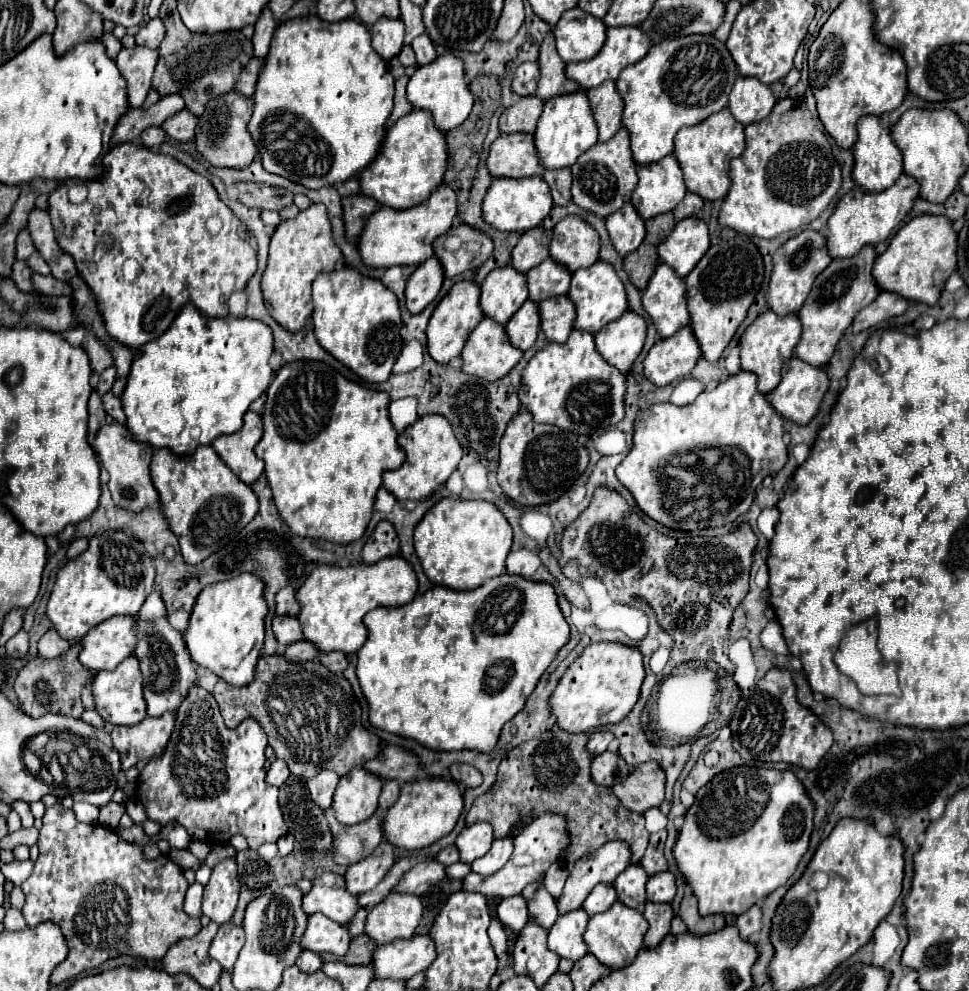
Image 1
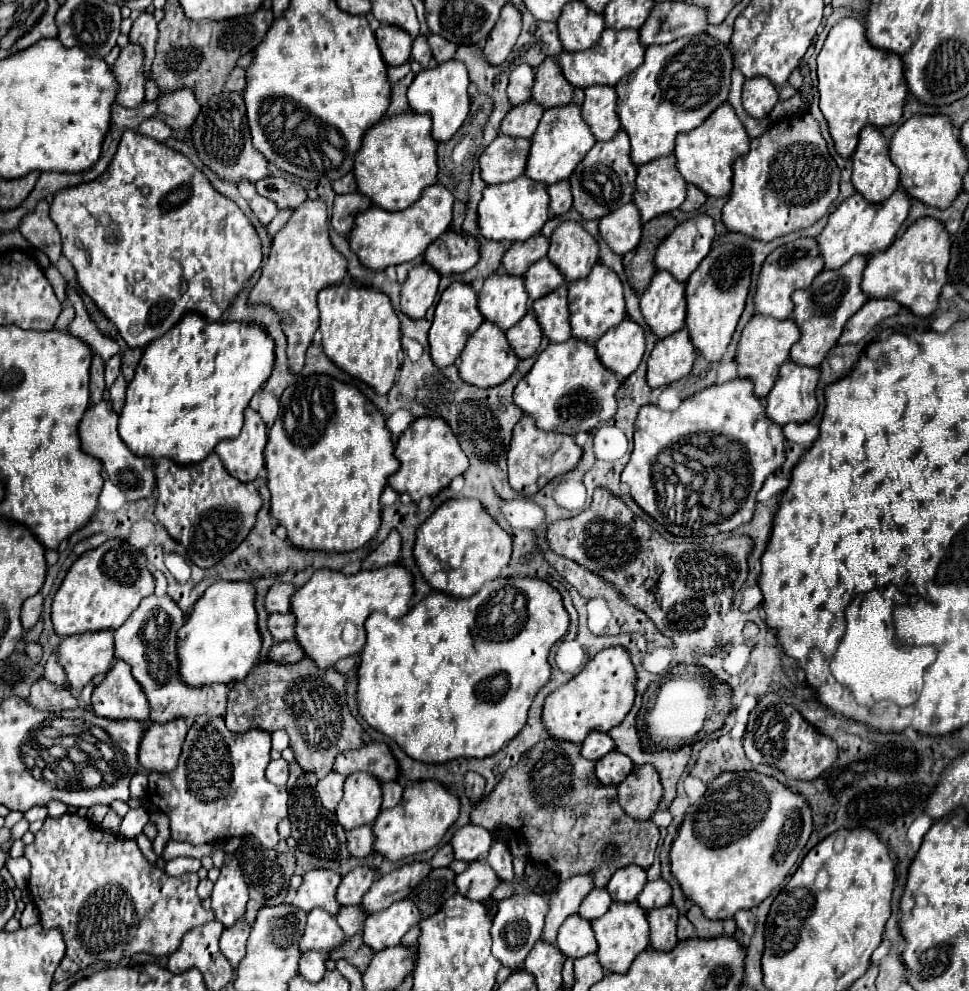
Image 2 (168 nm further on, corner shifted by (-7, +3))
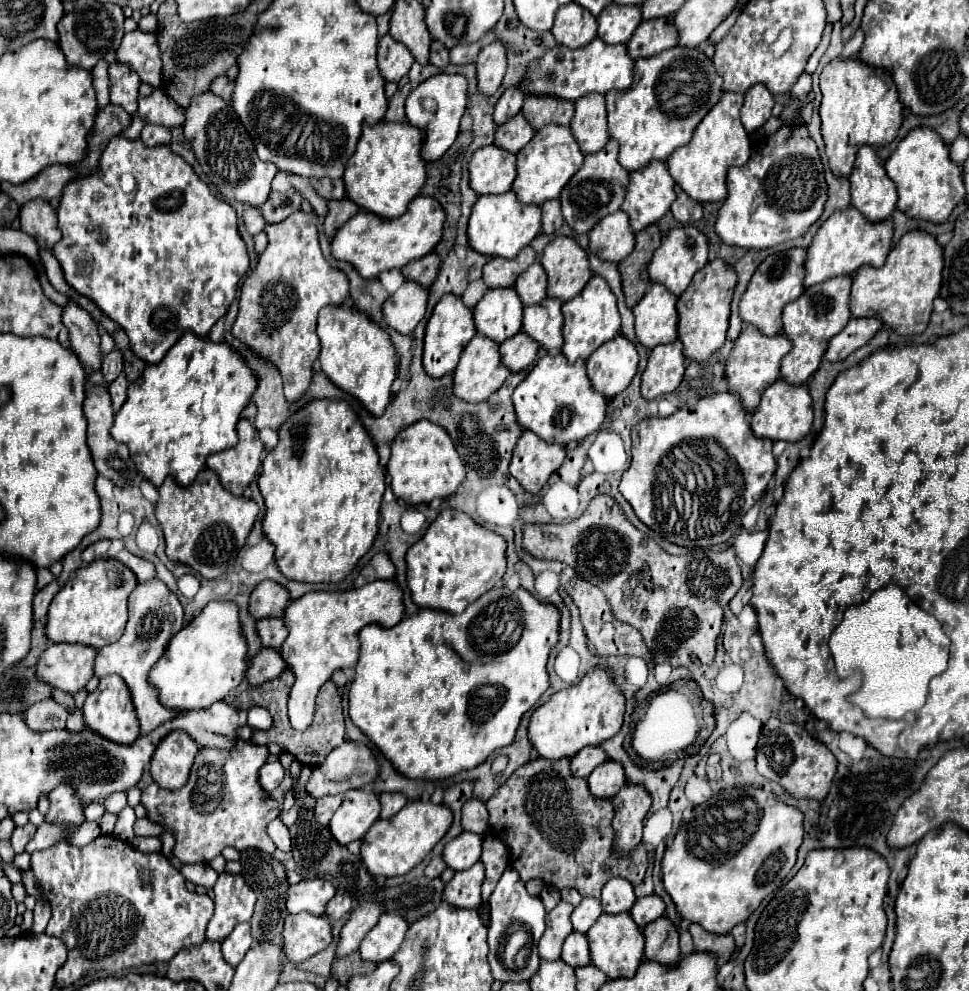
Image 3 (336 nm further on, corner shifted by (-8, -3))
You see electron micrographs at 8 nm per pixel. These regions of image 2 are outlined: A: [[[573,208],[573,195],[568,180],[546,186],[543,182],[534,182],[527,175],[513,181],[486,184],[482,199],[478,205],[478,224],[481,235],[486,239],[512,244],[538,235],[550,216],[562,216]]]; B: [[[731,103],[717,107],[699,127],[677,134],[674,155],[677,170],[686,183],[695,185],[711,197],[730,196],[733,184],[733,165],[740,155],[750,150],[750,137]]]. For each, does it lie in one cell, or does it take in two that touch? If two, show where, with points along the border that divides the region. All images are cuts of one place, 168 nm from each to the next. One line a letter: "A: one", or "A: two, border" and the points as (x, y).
A: two, border (547, 186), (549, 213), (551, 215)
B: one

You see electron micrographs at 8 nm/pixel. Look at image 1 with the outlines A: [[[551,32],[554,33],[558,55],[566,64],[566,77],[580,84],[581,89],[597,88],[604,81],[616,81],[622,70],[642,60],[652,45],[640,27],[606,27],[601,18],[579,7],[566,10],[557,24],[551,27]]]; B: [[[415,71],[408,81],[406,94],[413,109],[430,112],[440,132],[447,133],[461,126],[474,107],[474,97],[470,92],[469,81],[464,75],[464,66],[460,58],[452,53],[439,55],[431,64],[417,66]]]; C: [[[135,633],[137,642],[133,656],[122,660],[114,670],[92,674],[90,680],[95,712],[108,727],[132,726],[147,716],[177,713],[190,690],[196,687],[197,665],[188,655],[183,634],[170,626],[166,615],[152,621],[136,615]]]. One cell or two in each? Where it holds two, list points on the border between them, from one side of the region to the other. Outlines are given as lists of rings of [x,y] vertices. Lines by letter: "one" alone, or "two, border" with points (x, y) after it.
A: two, border (607, 27), (603, 43), (594, 55), (581, 61), (573, 61), (566, 64)
B: one
C: two, border (132, 656), (137, 660), (141, 671), (142, 695), (147, 715)

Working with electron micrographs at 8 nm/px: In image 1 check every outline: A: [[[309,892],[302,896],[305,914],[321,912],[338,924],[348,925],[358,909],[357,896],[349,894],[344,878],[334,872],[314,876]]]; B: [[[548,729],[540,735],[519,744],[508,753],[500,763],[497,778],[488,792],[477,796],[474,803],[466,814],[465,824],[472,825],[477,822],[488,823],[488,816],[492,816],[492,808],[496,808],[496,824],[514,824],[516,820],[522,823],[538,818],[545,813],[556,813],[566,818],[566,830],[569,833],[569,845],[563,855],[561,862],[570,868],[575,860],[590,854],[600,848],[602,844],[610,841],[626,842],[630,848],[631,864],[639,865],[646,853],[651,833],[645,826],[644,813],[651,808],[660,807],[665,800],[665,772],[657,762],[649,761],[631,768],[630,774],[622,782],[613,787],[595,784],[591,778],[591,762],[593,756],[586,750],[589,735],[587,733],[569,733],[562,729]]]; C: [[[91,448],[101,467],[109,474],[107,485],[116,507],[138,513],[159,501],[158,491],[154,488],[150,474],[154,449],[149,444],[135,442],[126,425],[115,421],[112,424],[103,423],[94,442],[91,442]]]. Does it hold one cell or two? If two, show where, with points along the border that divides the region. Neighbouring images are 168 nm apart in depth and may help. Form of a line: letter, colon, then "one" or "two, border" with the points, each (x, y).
A: one
B: two, border (612, 787), (612, 792), (627, 809), (642, 815)
C: one

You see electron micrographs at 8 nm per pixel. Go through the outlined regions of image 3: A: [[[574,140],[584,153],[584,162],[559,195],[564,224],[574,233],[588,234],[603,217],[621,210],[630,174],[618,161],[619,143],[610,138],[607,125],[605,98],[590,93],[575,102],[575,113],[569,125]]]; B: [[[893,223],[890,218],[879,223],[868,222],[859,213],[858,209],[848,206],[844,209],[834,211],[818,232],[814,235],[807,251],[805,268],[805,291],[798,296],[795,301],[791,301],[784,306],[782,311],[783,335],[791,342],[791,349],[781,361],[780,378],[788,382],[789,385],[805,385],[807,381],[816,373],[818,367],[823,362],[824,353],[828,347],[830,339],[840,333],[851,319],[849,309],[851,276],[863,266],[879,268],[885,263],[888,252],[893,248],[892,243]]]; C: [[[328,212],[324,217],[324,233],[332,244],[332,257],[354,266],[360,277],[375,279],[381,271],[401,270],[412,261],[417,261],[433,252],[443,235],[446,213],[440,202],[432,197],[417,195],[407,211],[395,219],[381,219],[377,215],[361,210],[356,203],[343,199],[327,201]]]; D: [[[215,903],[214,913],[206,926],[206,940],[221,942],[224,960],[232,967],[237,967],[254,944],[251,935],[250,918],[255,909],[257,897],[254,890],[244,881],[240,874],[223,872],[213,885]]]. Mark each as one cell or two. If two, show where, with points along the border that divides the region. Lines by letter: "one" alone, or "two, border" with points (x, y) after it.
A: two, border (611, 138), (596, 152), (585, 155)
B: two, border (850, 276), (833, 276), (823, 282), (805, 288)
C: two, border (360, 209), (341, 226), (331, 239)
D: two, border (248, 922), (240, 922), (220, 941)

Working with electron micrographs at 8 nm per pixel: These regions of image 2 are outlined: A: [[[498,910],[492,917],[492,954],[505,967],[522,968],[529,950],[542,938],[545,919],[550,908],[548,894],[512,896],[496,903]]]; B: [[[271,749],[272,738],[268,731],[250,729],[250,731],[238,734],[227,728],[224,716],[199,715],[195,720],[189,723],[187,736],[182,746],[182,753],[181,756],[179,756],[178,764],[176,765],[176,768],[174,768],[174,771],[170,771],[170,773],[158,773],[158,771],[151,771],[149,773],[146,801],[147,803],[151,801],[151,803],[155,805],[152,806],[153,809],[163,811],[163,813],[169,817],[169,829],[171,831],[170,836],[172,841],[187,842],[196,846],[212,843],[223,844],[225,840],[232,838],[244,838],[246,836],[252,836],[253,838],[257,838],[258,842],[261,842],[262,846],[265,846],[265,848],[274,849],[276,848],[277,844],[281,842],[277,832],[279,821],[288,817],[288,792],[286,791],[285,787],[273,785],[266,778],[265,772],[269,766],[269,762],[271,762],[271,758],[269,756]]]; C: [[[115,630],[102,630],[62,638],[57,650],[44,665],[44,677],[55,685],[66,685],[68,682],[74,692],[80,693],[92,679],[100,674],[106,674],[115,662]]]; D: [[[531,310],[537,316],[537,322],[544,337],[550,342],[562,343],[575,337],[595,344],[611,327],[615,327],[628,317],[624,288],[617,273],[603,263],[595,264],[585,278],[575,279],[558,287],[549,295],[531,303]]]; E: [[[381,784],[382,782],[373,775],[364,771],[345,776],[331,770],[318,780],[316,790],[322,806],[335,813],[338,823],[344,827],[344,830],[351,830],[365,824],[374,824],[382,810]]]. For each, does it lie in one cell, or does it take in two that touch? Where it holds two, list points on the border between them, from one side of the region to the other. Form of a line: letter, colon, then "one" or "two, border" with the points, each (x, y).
A: one
B: one
C: two, border (57, 649), (57, 660), (62, 666), (68, 681)
D: two, border (566, 284), (568, 311), (570, 313), (569, 324), (572, 336)
E: two, border (346, 776), (343, 783), (342, 797), (336, 805), (334, 812)

